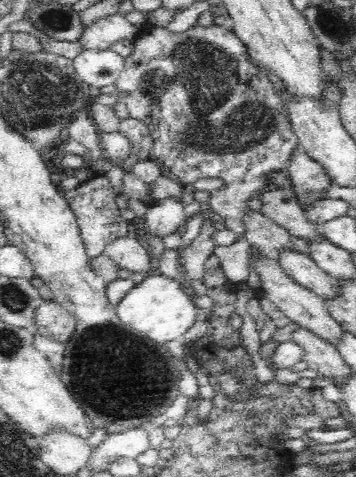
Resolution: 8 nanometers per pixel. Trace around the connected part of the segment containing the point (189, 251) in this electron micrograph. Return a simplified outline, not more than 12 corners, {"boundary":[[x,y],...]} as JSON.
{"boundary":[[203,219],[199,235],[178,254],[193,281],[204,282],[205,263],[217,232]]}

